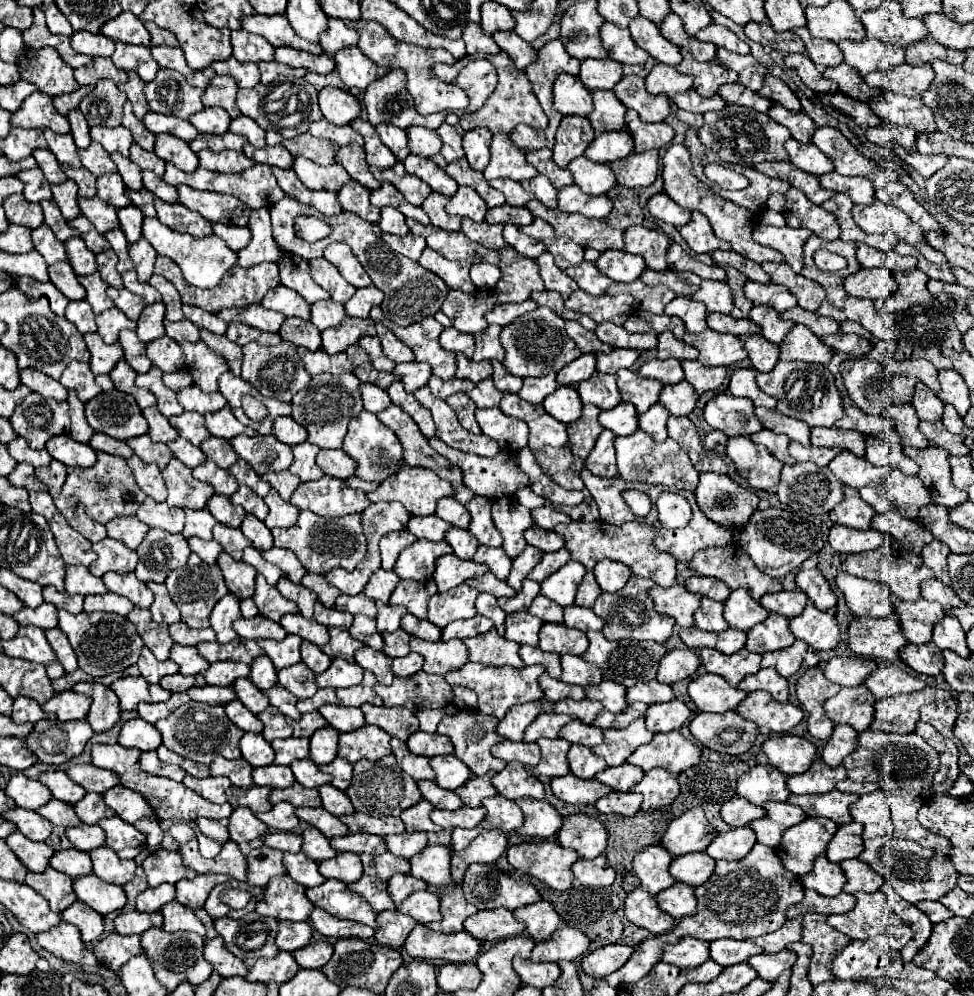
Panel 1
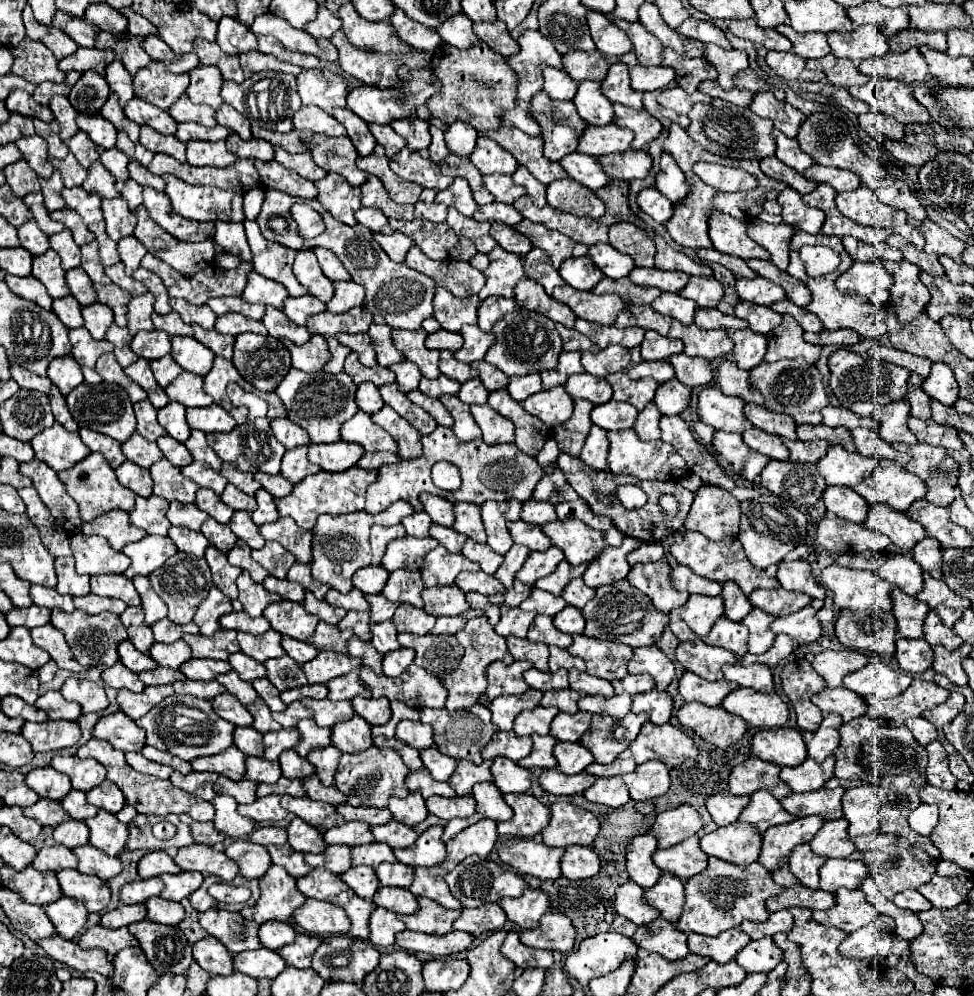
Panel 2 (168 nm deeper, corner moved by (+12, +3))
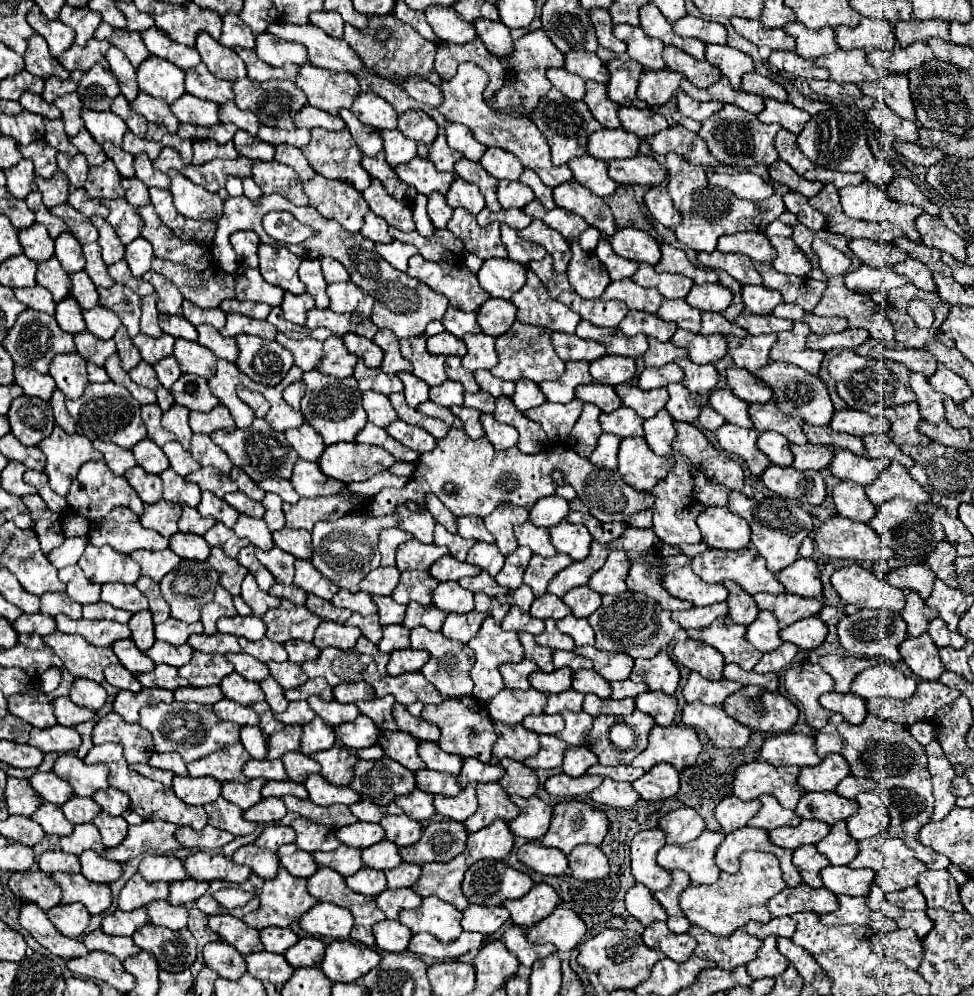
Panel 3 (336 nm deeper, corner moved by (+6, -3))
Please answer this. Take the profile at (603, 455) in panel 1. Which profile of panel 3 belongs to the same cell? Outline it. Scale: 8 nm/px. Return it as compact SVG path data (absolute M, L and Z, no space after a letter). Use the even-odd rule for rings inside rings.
M603 433L599 439L597 449L591 453L591 463L597 467L605 467L605 469L615 469L617 467L617 449L619 449L621 437L619 435L611 435L611 433Z

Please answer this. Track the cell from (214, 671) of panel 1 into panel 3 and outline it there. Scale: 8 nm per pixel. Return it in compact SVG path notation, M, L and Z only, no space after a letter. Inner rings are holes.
M193 651L193 657L187 665L179 667L179 677L185 677L193 687L219 685L225 675L231 675L235 669L223 655L209 655Z

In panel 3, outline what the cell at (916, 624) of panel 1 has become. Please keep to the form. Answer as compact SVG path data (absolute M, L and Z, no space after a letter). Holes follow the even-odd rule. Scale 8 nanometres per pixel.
M909 593L905 609L901 611L901 617L909 625L909 635L919 637L929 629L929 621L937 617L937 611L929 609L925 601L919 597L919 593Z

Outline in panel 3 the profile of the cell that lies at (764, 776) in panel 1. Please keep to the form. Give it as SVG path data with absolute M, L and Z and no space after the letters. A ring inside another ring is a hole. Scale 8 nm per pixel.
M751 761L737 769L733 793L741 801L757 799L763 793L775 795L785 809L795 809L803 791L797 785L799 767L775 767L767 761Z

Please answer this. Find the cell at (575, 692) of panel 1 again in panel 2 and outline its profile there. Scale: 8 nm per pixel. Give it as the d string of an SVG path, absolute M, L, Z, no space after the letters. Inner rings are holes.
M537 669L525 671L525 683L539 691L551 691L551 689L567 689L569 687L569 673L557 671L557 673L541 673Z

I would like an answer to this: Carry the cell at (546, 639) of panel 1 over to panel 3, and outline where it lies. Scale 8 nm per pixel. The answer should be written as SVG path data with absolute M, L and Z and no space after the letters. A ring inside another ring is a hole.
M547 619L547 621L545 621L545 631L543 631L541 635L537 635L535 641L537 641L539 645L545 645L545 647L551 647L551 649L563 649L563 651L573 651L573 649L575 649L573 637L561 633L561 631L555 627L555 621L553 621L553 619Z

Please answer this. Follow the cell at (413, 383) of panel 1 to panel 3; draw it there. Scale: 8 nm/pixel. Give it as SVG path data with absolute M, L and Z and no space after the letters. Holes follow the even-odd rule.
M399 373L399 379L405 385L403 393L405 393L407 403L411 407L417 407L419 403L423 403L423 401L429 399L429 385L425 381L421 381L419 377L415 377L413 373Z

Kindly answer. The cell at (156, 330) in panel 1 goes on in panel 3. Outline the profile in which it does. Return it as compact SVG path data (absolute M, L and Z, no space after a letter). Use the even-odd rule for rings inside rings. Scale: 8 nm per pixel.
M151 293L147 297L141 297L141 333L151 335L151 337L161 337L163 331L157 323L159 311L157 311L157 293Z

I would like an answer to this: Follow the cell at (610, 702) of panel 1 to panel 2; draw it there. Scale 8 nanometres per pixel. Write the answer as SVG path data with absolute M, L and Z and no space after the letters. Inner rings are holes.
M569 671L569 683L571 683L571 689L581 691L585 695L603 695L603 697L613 695L613 685L609 681L593 677L593 675L587 675L587 673Z

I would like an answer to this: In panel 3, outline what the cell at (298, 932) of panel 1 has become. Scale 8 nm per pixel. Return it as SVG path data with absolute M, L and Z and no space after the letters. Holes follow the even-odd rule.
M265 927L259 931L259 939L271 953L285 953L293 943L299 941L299 937L289 927Z

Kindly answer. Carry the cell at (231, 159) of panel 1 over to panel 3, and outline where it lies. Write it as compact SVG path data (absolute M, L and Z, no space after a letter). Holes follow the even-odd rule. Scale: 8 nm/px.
M203 139L203 141L195 141L193 149L195 149L193 165L201 165L201 163L207 163L207 161L213 161L213 159L237 159L239 157L233 141L219 145L213 139Z

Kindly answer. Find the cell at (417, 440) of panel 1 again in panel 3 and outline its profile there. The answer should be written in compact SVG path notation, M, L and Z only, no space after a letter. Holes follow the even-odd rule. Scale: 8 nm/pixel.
M401 419L395 421L395 423L391 423L391 425L387 427L387 433L389 433L391 437L395 437L399 443L403 443L403 445L407 445L409 449L417 451L417 453L433 451L433 449L435 449L435 443L437 443L437 439L435 439L431 433L427 433L427 431L421 429L421 427L409 425L409 423L401 421Z

